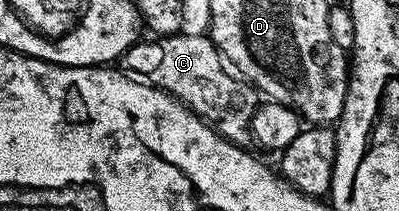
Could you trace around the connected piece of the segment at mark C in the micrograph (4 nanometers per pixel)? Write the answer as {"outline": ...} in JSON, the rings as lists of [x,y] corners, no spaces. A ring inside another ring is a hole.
{"outline":[[[185,33],[157,36],[152,39],[154,42],[138,40],[127,53],[121,55],[120,69],[151,86],[166,90],[172,98],[178,98],[186,108],[212,124],[222,135],[233,140],[240,139],[240,134],[244,130],[246,133],[252,123],[253,114],[259,105],[258,91],[252,85],[242,84],[232,73],[229,75],[225,71],[223,55],[213,45],[212,38],[204,33]]]}

